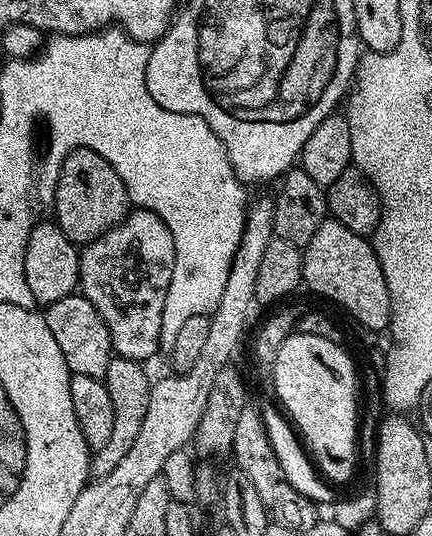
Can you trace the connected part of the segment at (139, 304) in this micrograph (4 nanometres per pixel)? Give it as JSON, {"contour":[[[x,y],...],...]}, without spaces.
{"contour":[[[147,208],[128,211],[117,226],[82,245],[77,288],[103,319],[114,355],[147,362],[160,349],[161,310],[174,261],[171,231]]]}

